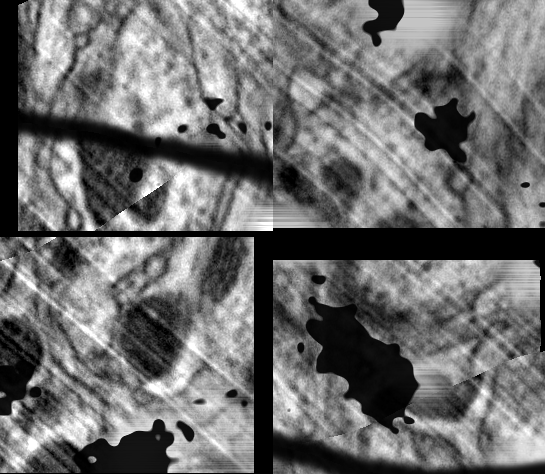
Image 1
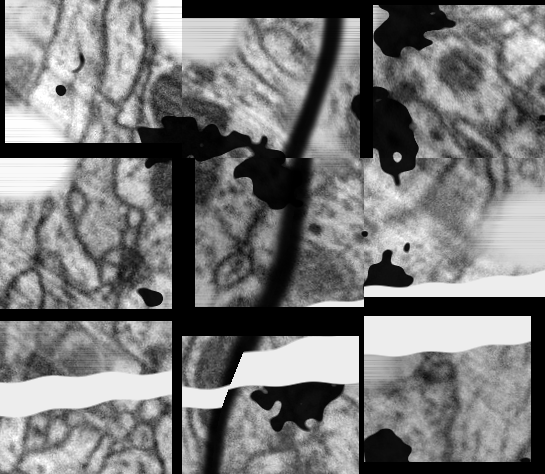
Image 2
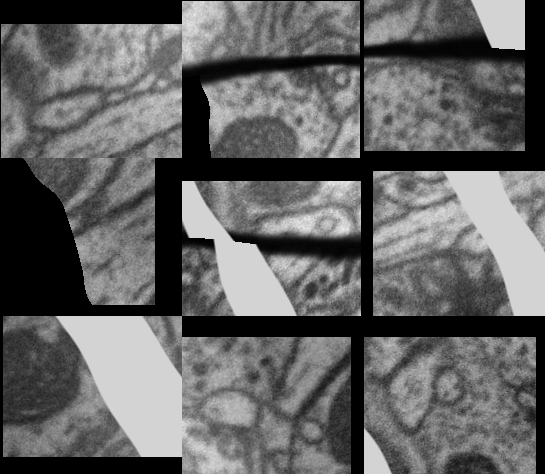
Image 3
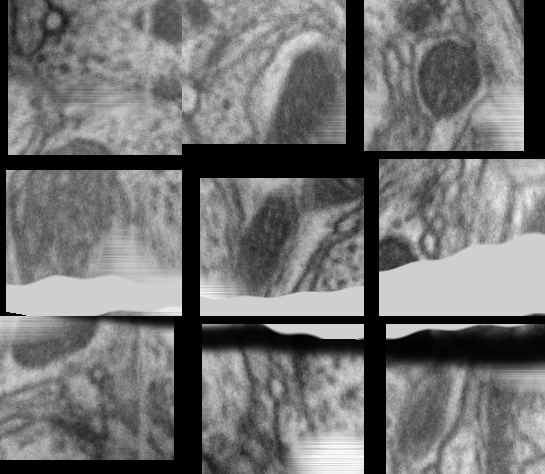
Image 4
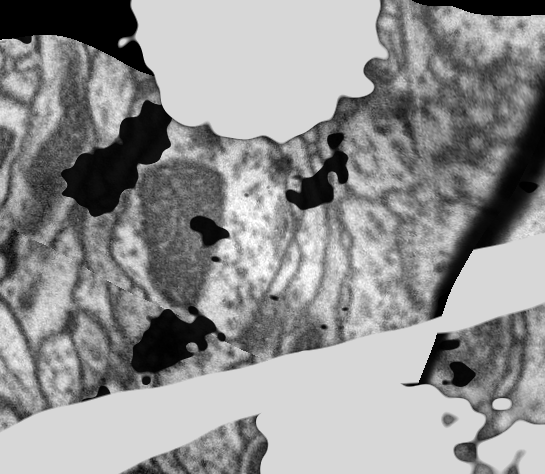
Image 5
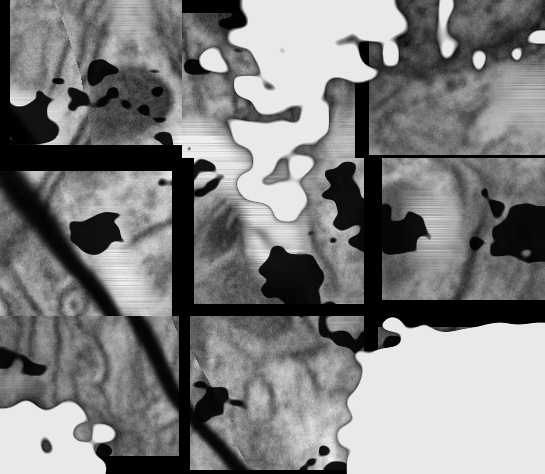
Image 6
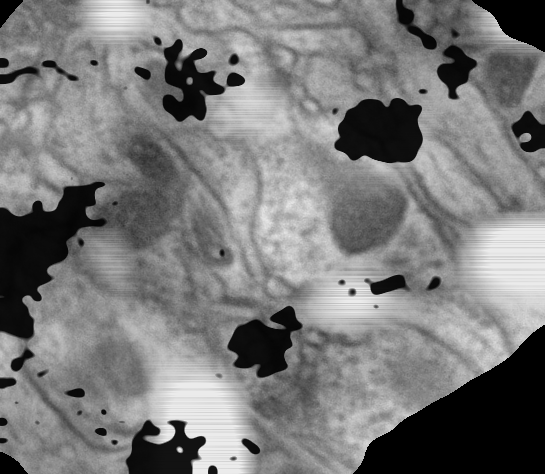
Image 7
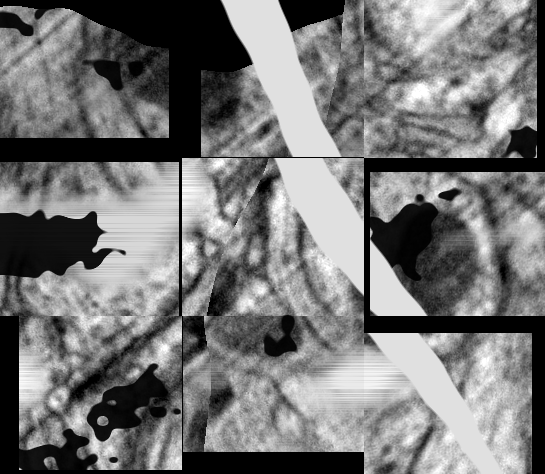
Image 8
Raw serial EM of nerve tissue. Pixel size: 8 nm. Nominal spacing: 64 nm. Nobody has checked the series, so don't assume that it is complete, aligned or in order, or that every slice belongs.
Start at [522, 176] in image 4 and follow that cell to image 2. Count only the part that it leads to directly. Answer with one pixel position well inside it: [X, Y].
[19, 327]

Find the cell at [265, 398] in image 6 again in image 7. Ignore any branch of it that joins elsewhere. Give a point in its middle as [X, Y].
[52, 169]

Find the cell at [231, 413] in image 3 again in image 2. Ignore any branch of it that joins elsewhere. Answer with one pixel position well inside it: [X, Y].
[524, 53]

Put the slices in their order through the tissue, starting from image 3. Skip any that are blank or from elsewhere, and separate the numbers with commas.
3, 8, 6, 7, 2, 5, 1, 4

